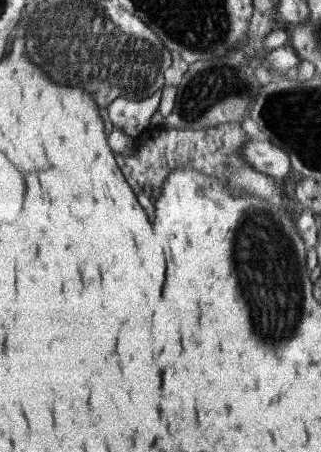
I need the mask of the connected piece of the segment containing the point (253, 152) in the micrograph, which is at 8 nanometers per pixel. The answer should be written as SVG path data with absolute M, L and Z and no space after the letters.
M249 139L242 145L240 153L254 169L273 177L276 181L283 181L283 177L291 168L289 155L270 141L261 142Z

